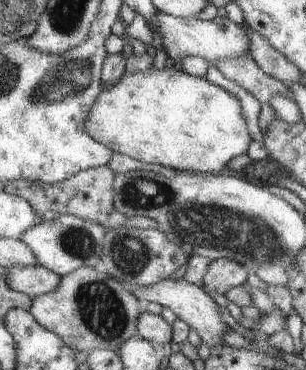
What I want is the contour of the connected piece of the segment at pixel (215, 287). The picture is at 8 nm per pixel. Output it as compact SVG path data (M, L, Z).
M217 258L209 261L200 287L210 296L214 291L226 294L230 289L246 283L248 274L248 271L236 261Z

